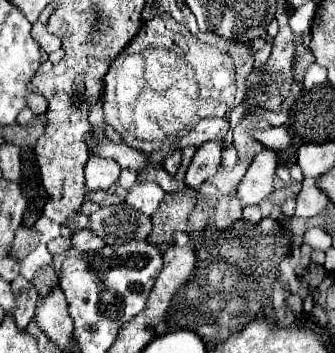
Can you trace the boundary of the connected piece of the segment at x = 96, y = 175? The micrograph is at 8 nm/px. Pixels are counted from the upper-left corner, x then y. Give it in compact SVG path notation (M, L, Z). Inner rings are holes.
M89 156L89 162L85 166L85 186L87 190L107 190L111 188L119 178L121 168L113 160L105 160L99 156Z

